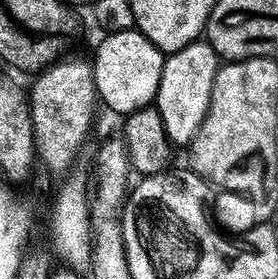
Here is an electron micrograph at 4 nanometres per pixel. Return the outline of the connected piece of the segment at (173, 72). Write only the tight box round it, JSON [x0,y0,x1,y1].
[154,40,222,147]

